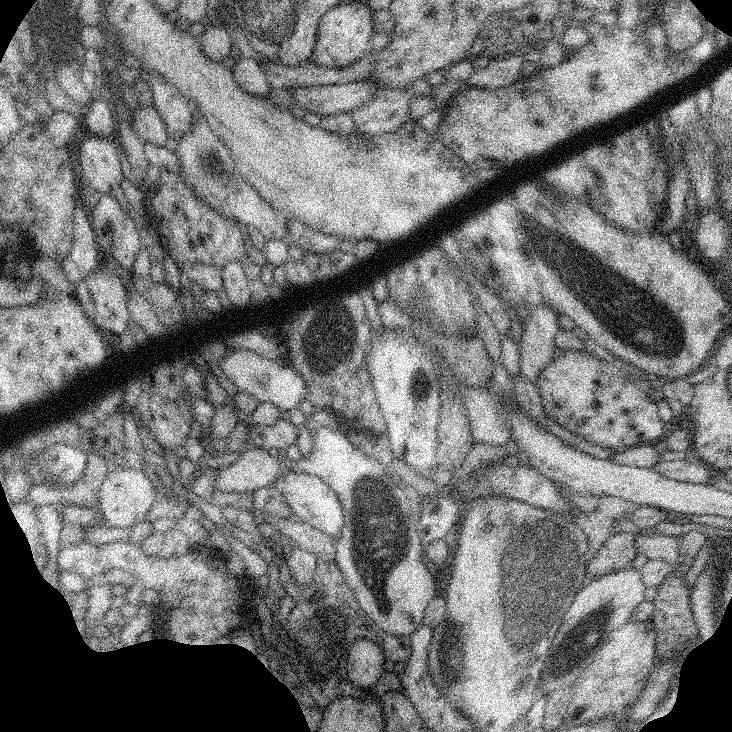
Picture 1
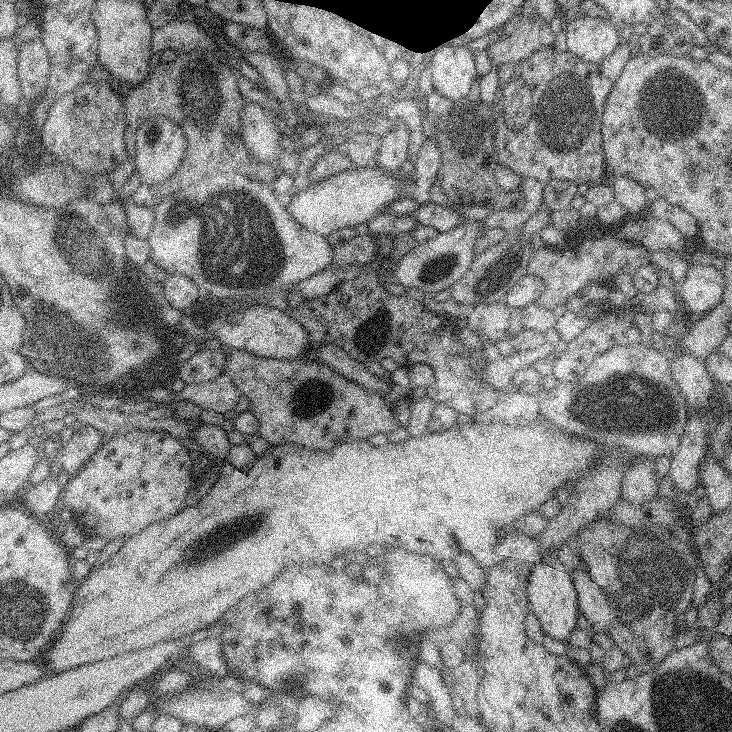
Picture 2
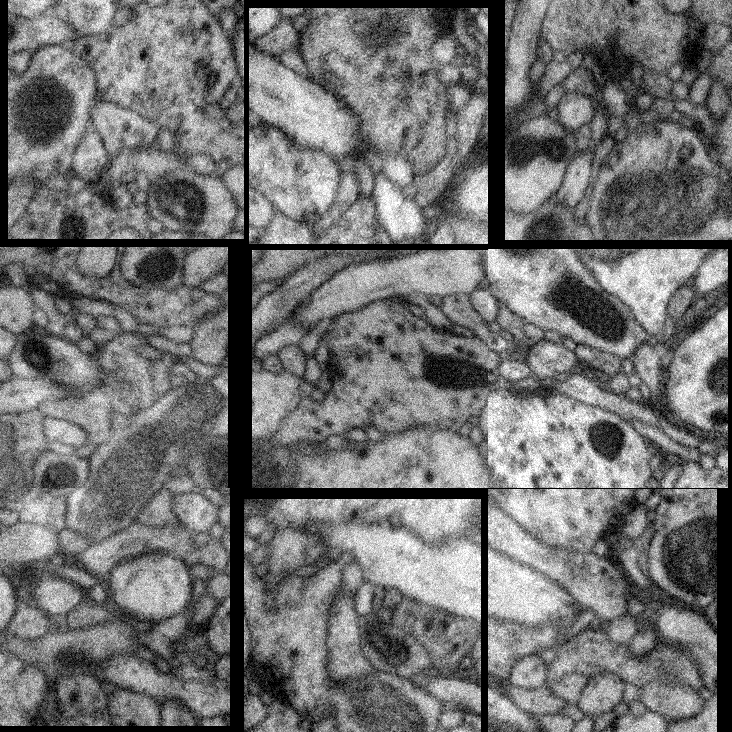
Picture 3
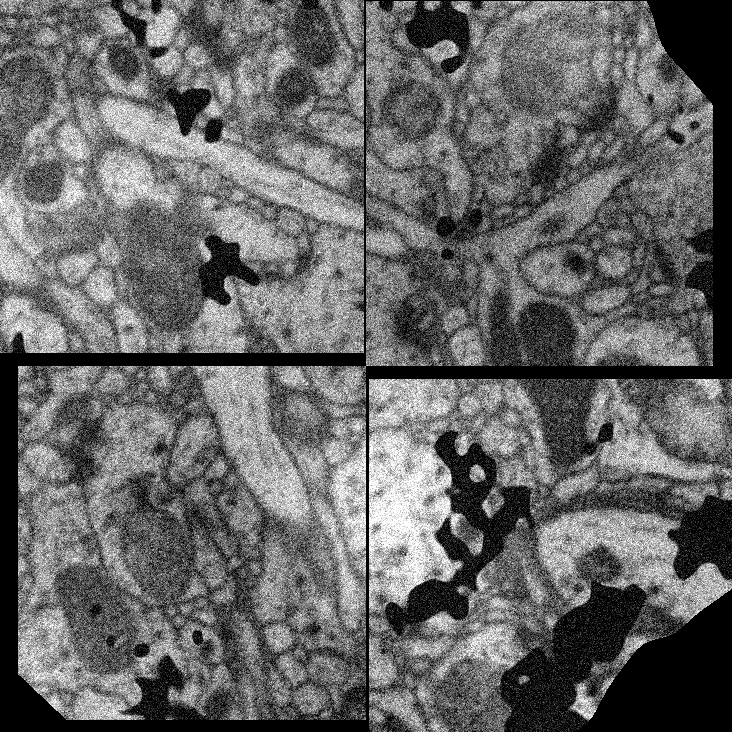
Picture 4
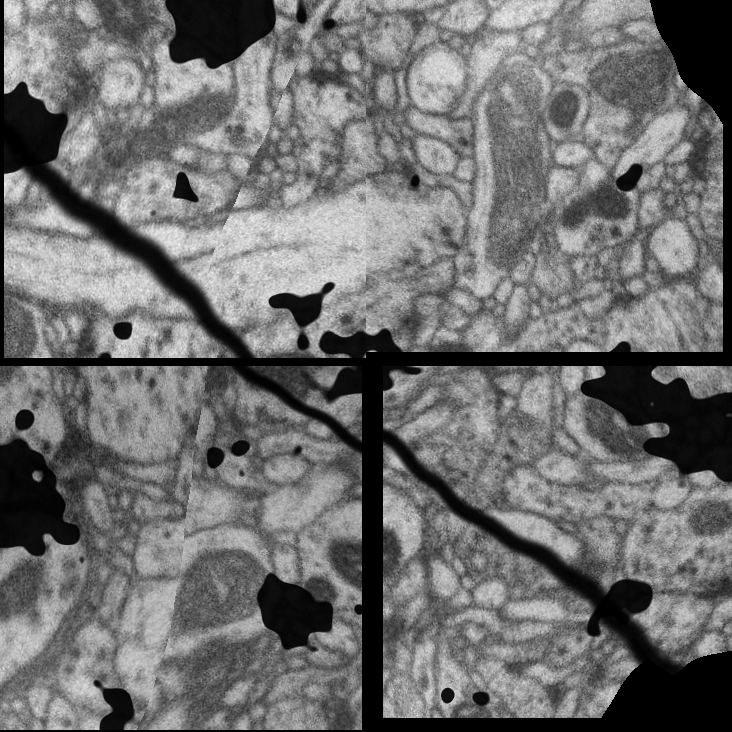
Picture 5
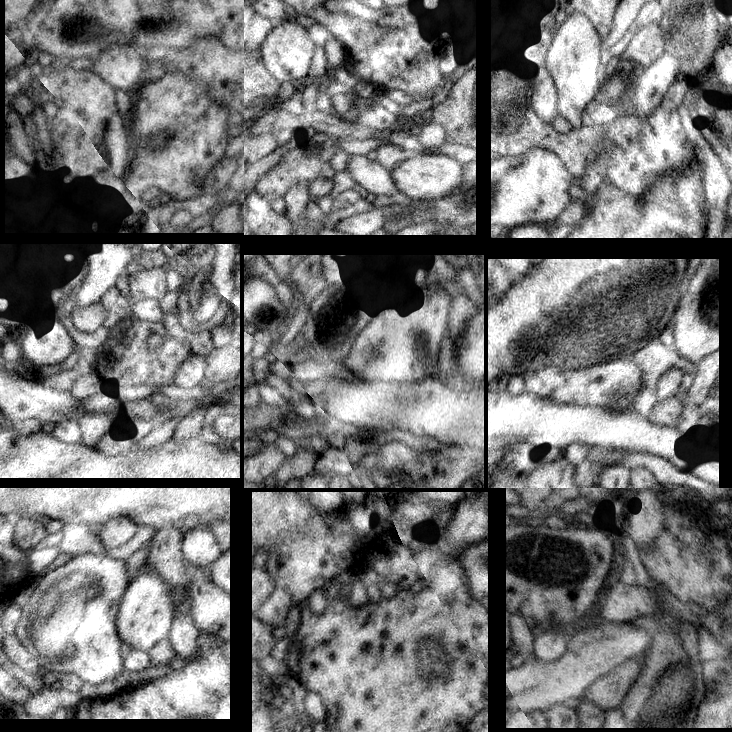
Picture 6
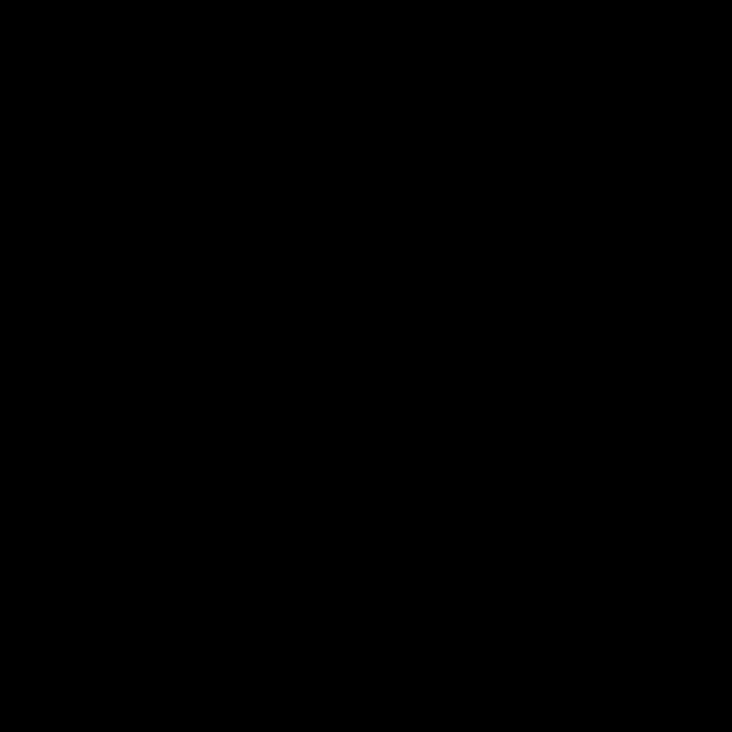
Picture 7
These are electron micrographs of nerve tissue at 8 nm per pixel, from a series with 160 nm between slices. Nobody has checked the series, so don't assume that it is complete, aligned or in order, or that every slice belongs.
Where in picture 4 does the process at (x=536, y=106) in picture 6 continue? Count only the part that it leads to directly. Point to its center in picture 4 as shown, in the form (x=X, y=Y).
(x=614, y=262)

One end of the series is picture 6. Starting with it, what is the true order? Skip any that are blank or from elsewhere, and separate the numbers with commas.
6, 1, 2, 5, 3, 4

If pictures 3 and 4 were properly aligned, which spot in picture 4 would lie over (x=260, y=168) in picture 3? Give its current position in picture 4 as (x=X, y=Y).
(x=387, y=96)

